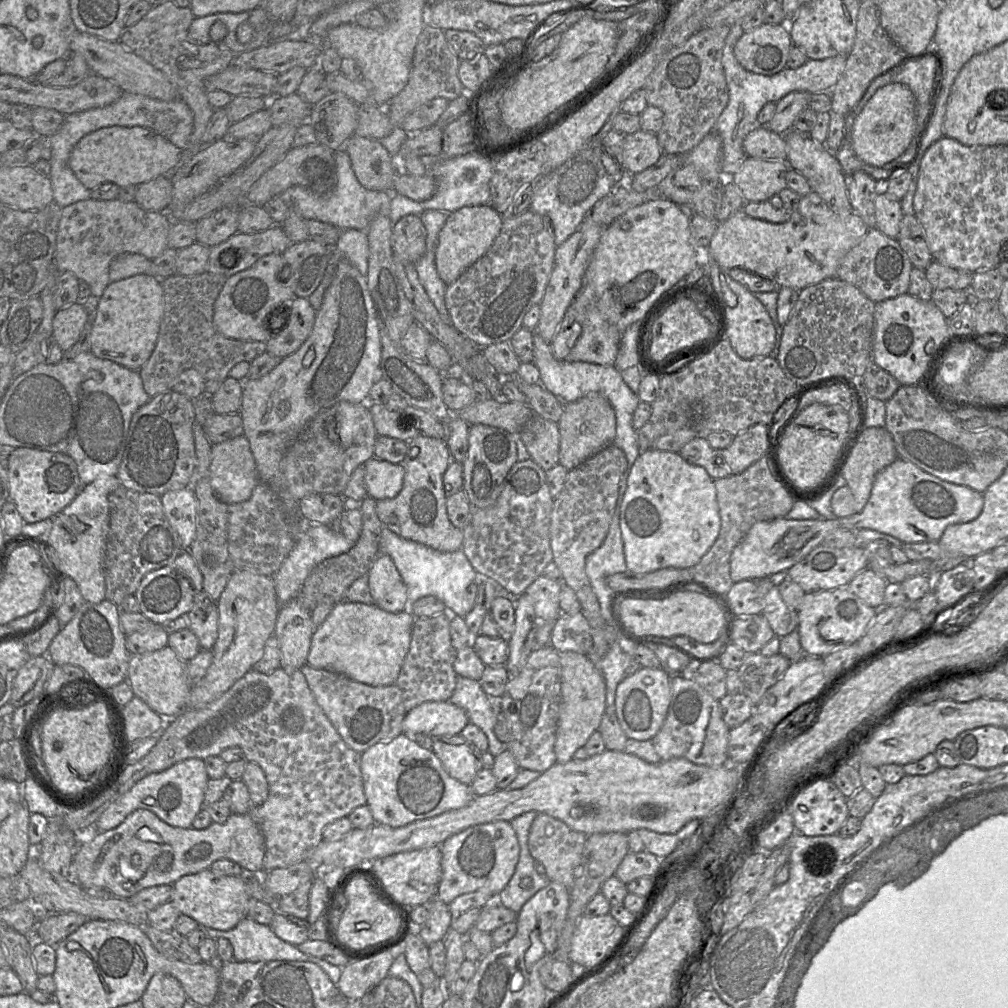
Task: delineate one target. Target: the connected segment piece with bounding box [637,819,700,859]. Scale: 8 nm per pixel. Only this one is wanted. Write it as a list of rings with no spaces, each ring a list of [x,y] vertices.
[[[693,819],[685,824],[677,833],[661,834],[648,829],[638,829],[644,843],[645,851],[664,859],[672,853],[680,842],[692,836],[700,825],[700,820]]]

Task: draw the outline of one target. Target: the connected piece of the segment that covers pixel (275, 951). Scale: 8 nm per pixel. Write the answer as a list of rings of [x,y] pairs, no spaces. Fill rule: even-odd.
[[[243,918],[234,928],[227,931],[220,931],[213,928],[205,929],[207,938],[227,939],[233,947],[233,960],[236,962],[264,962],[264,961],[308,961],[318,965],[337,985],[340,979],[342,968],[332,965],[325,960],[301,952],[296,946],[280,939],[269,925],[259,924],[250,918]]]

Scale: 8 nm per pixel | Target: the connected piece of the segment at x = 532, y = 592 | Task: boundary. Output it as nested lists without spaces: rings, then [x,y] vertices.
[[[539,576],[525,591],[532,598],[535,615],[540,622],[555,622],[562,613],[559,596],[562,581]]]

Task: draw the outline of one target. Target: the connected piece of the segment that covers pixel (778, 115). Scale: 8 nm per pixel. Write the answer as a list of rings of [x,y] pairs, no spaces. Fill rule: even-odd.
[[[794,91],[786,96],[784,96],[782,99],[780,99],[776,103],[776,111],[770,120],[770,122],[767,125],[761,125],[761,126],[767,126],[770,130],[778,133],[778,134],[786,134],[788,131],[792,129],[793,123],[797,116],[808,107],[808,101],[809,101],[809,93],[803,92],[803,91]]]

